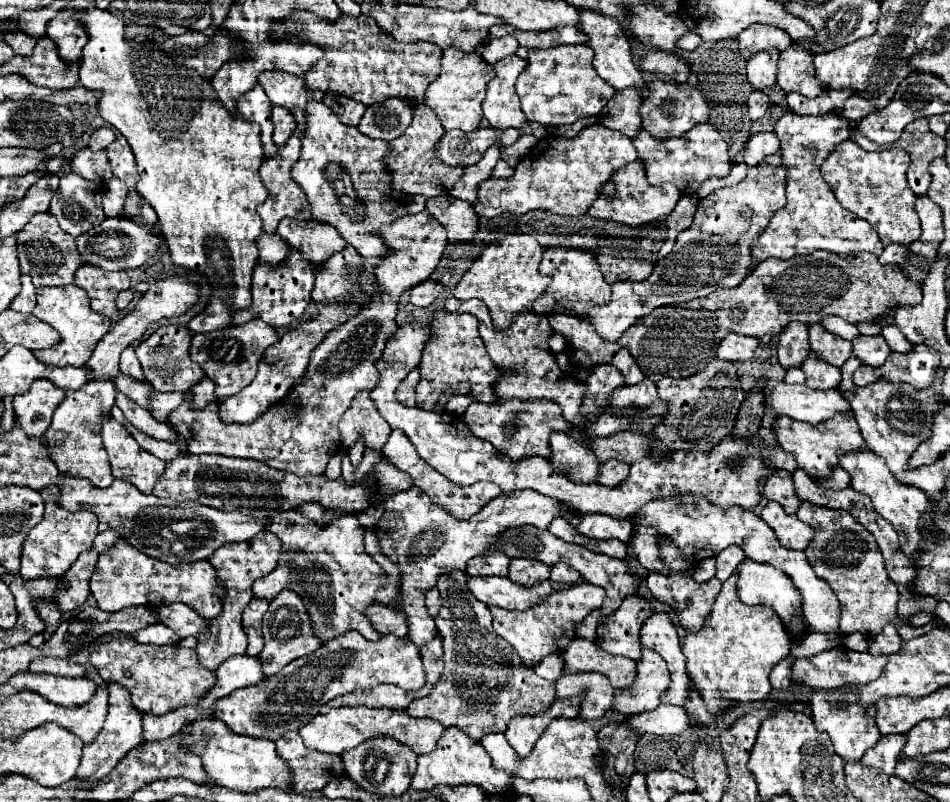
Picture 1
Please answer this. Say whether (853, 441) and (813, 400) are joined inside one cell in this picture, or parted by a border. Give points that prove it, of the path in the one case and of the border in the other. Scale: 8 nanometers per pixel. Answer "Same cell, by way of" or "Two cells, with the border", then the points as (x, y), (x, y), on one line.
Two cells, with the border (778, 416), (787, 416), (797, 421), (818, 425), (823, 421), (831, 419), (835, 413), (850, 412), (851, 409)

